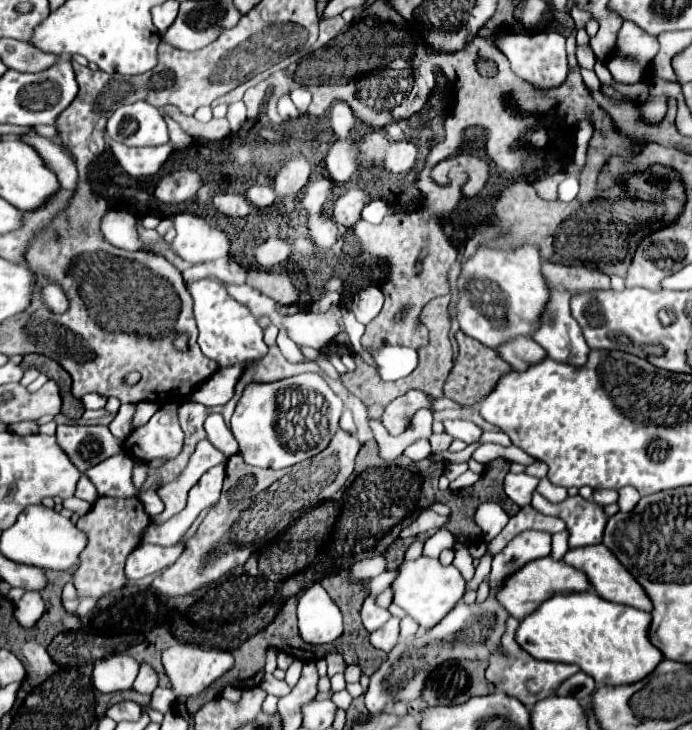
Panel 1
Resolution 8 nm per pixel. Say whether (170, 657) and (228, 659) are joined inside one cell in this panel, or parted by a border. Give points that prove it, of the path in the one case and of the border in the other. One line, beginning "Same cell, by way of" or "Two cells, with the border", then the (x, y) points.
Same cell, by way of (218, 656)

